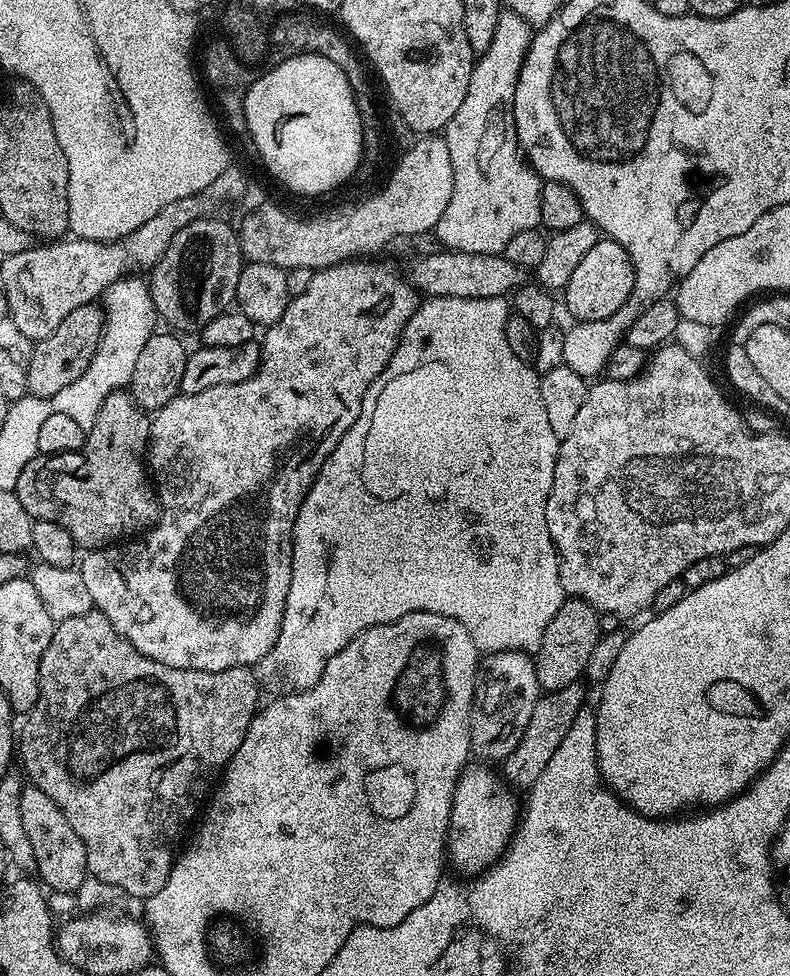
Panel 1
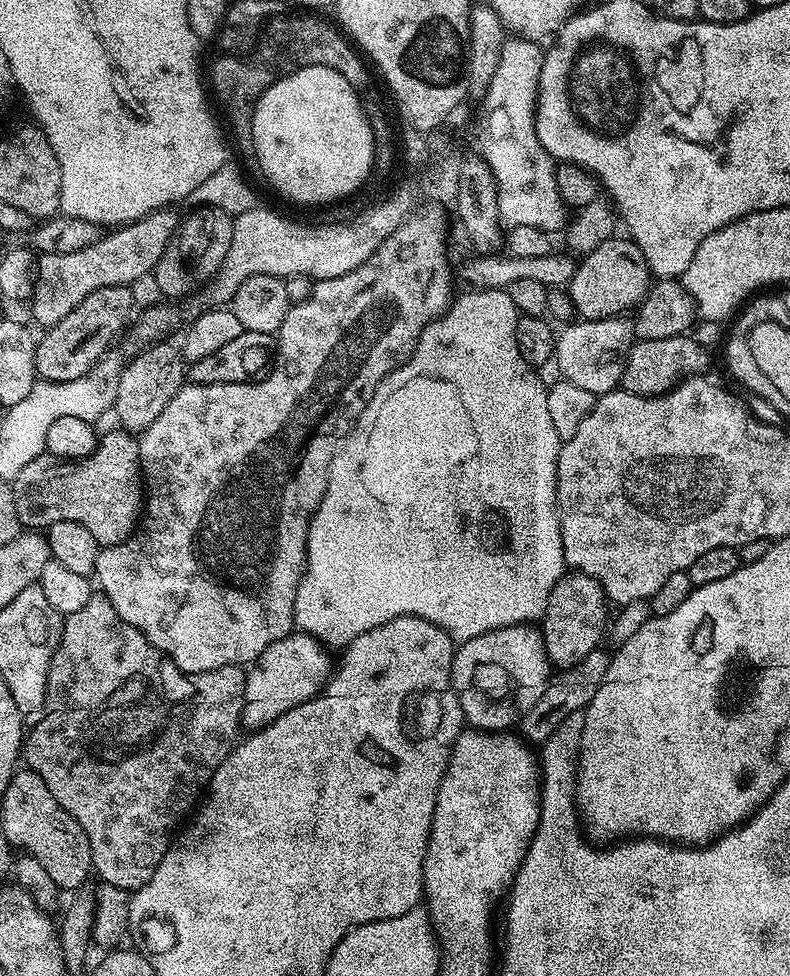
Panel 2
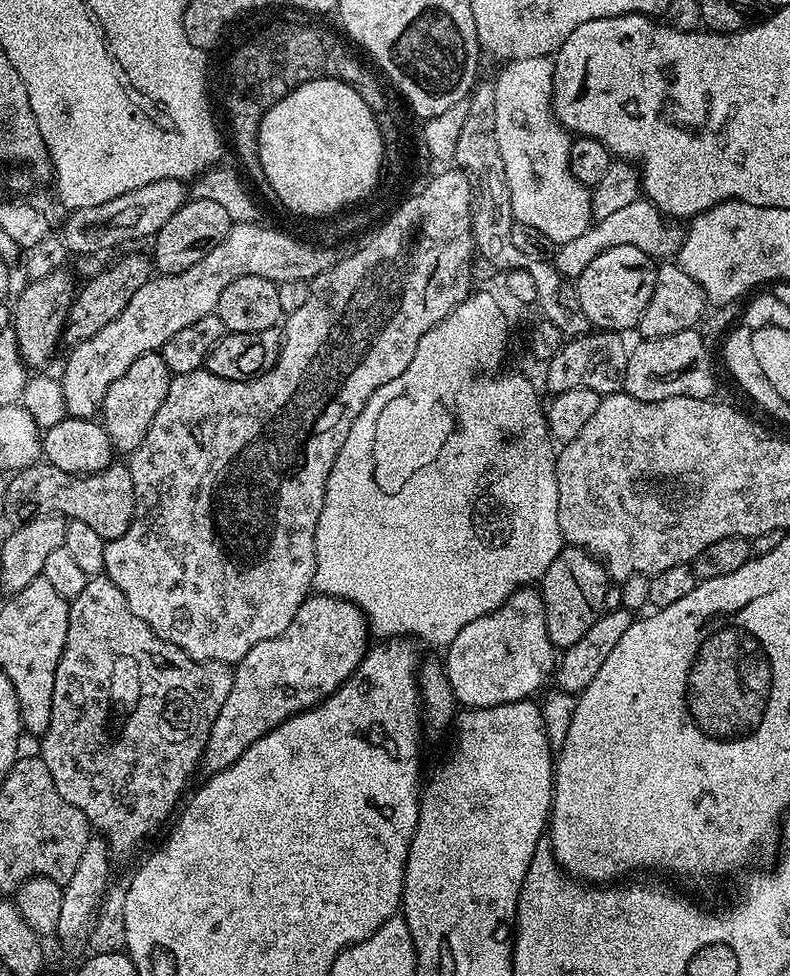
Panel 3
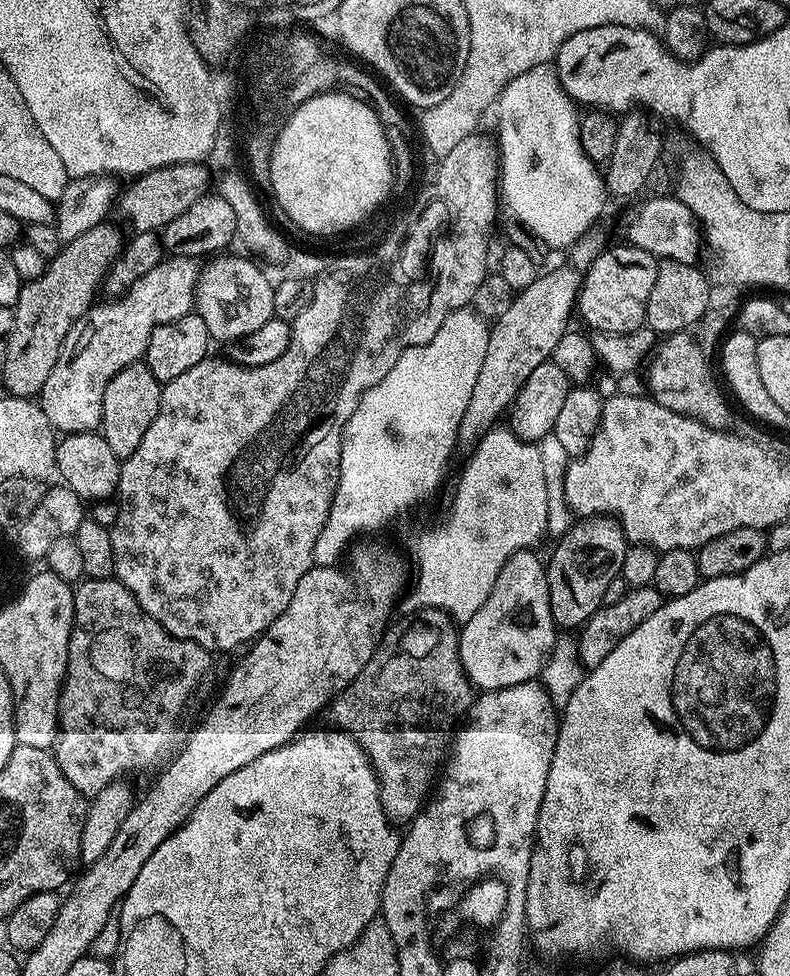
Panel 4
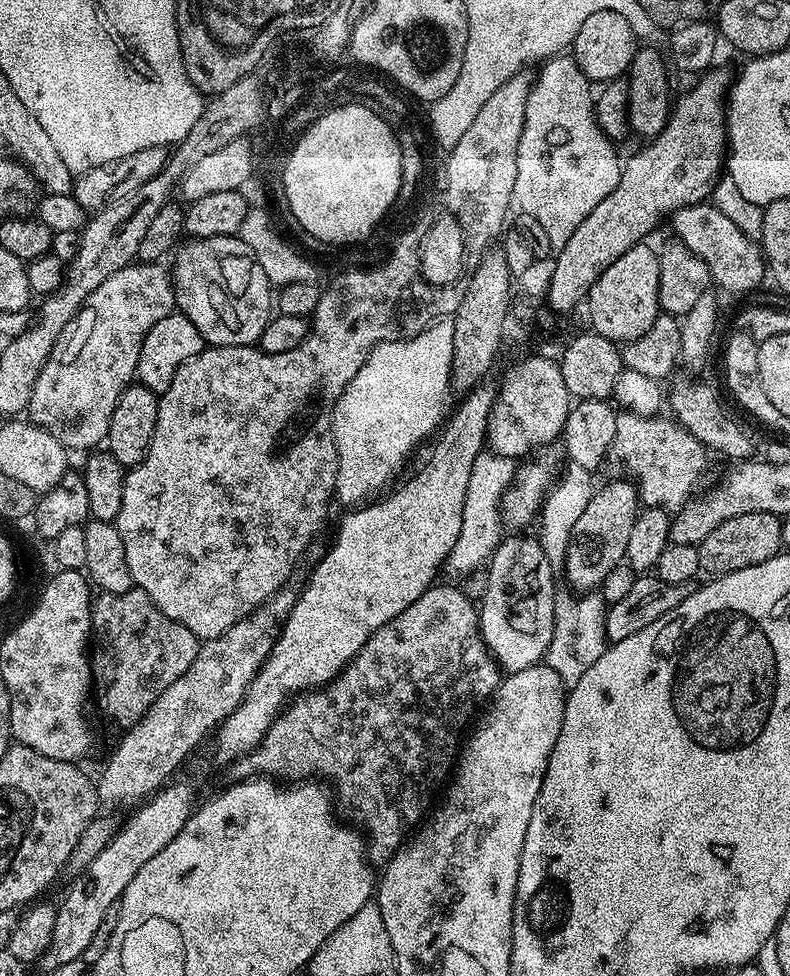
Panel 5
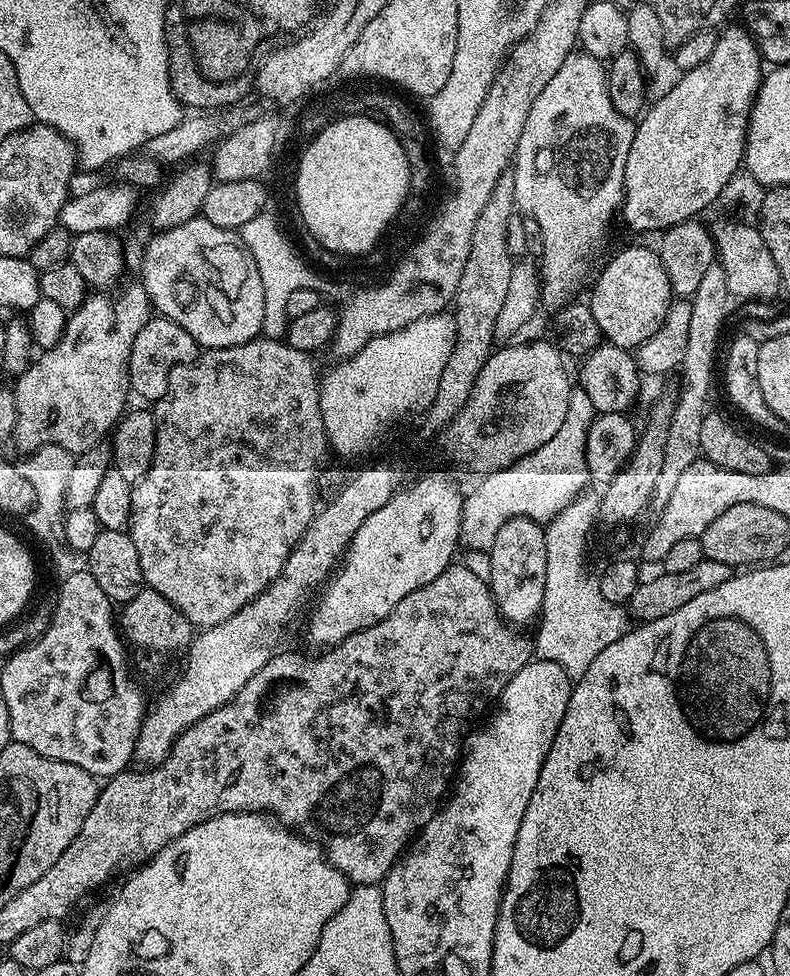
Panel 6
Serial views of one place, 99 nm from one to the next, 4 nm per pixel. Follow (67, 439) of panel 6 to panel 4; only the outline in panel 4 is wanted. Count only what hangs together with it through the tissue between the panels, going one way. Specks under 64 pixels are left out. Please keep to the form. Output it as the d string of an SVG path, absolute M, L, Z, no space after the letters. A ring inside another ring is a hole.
M191 256L166 258L154 270L142 274L127 292L109 299L109 304L97 303L88 309L66 338L58 362L38 397L40 408L57 433L94 432L101 427L107 384L124 367L143 357L153 330L193 311L200 270L201 265Z

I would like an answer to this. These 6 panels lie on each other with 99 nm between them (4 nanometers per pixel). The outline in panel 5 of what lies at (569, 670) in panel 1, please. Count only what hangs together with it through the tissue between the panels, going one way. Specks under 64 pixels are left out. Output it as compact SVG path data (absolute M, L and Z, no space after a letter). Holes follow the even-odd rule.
M627 479L612 480L595 489L586 502L586 510L578 517L574 525L574 534L566 546L566 558L562 575L568 579L569 589L580 594L588 594L599 589L606 574L614 570L624 560L626 541L630 539L630 530L638 515L638 488Z

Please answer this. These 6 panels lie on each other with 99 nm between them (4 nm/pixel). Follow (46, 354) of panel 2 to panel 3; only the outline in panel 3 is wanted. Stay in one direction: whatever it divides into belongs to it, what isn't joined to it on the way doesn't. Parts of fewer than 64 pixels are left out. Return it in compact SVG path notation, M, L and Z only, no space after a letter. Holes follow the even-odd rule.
M132 252L82 284L75 300L72 301L72 309L68 312L68 323L64 326L65 345L75 346L86 342L86 338L98 334L98 330L102 330L106 322L114 322L114 318L118 318L122 310L126 310L130 298L134 298L134 294L142 290L142 286L146 286L146 282L154 275L153 261L145 253L144 256L140 252Z

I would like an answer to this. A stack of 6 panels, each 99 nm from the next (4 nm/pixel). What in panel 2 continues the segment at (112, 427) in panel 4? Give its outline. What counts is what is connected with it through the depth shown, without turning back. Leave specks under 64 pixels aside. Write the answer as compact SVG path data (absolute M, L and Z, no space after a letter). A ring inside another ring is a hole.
M160 343L143 347L146 349L134 357L125 369L123 367L117 377L114 416L125 431L133 434L144 432L162 414L166 404L186 380L186 364L181 351L170 344Z

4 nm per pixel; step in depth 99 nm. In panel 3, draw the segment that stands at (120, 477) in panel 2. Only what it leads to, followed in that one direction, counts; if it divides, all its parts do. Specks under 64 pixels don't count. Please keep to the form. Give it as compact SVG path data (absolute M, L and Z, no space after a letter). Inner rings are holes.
M47 462L37 463L31 468L23 468L21 472L15 473L7 481L5 486L5 510L2 513L3 519L9 520L9 525L19 526L28 523L36 516L50 516L61 511L60 507L64 504L64 499L68 496L68 520L81 520L87 522L104 541L114 538L122 538L132 521L132 515L136 509L136 499L134 498L134 478L130 478L130 470L127 463L114 462L106 470L95 472L89 476L68 476L58 470L54 465Z

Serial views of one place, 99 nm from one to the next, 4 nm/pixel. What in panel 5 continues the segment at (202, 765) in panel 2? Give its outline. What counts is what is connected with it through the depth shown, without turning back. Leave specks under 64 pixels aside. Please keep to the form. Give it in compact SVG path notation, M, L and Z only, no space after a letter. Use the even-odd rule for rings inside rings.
M133 586L128 592L114 594L113 592L100 592L90 604L90 632L100 643L100 648L104 653L100 660L104 664L96 664L94 668L94 692L100 695L100 708L104 711L104 716L108 720L113 720L116 724L121 724L124 730L132 727L143 718L150 710L150 706L160 697L172 682L178 682L186 670L190 670L190 662L198 654L201 641L196 639L186 626L166 618L154 602L141 588Z

